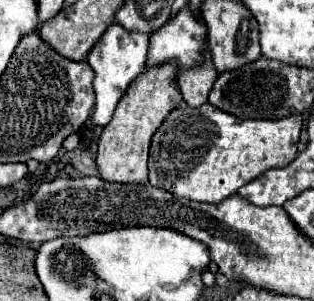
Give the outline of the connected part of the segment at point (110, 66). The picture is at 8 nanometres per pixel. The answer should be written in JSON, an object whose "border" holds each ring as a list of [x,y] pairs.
{"border":[[[112,23],[98,43],[90,49],[88,53],[88,63],[92,65],[96,77],[94,77],[94,91],[96,91],[96,105],[92,119],[96,125],[106,127],[114,115],[114,109],[118,101],[124,97],[128,91],[130,83],[146,69],[146,51],[148,51],[148,33],[136,33],[136,31],[126,31],[118,23]]]}

